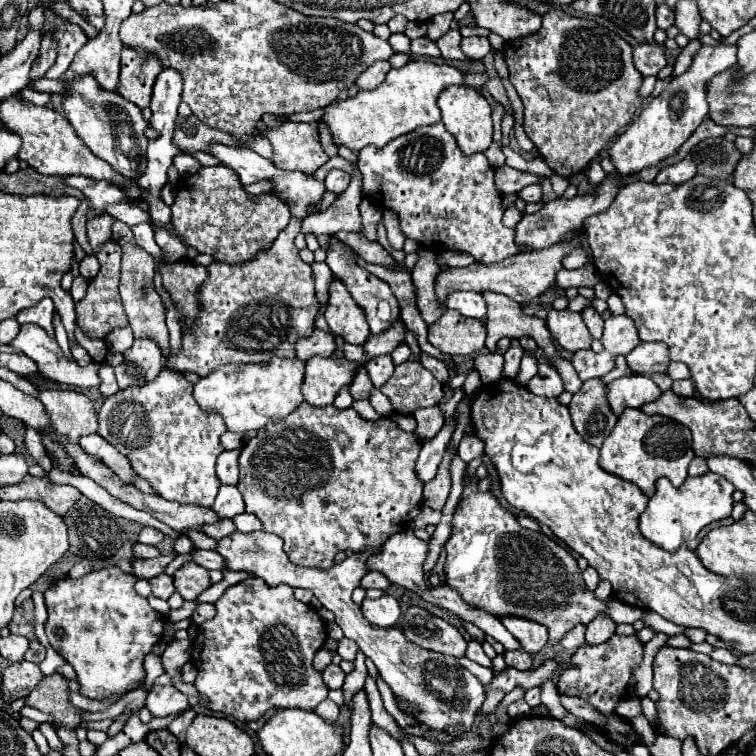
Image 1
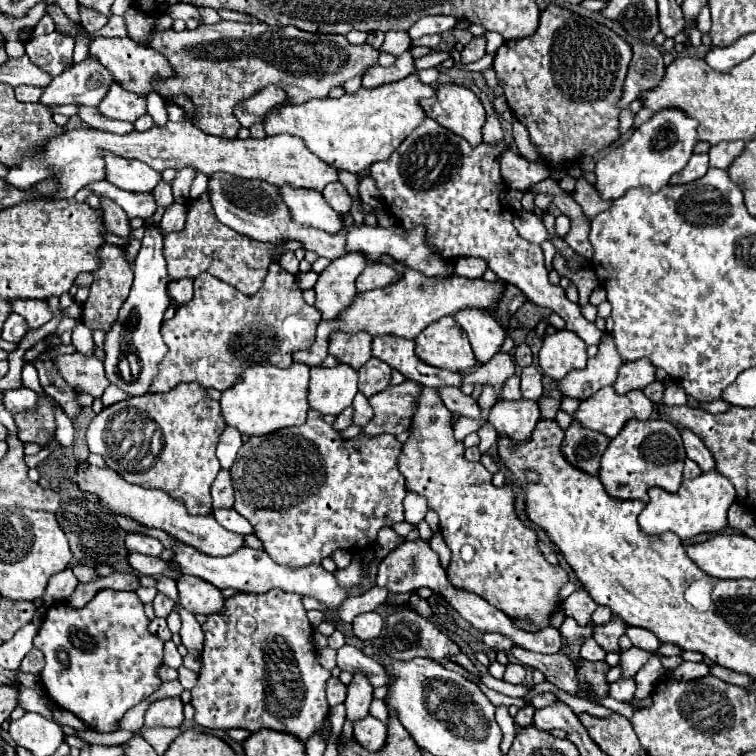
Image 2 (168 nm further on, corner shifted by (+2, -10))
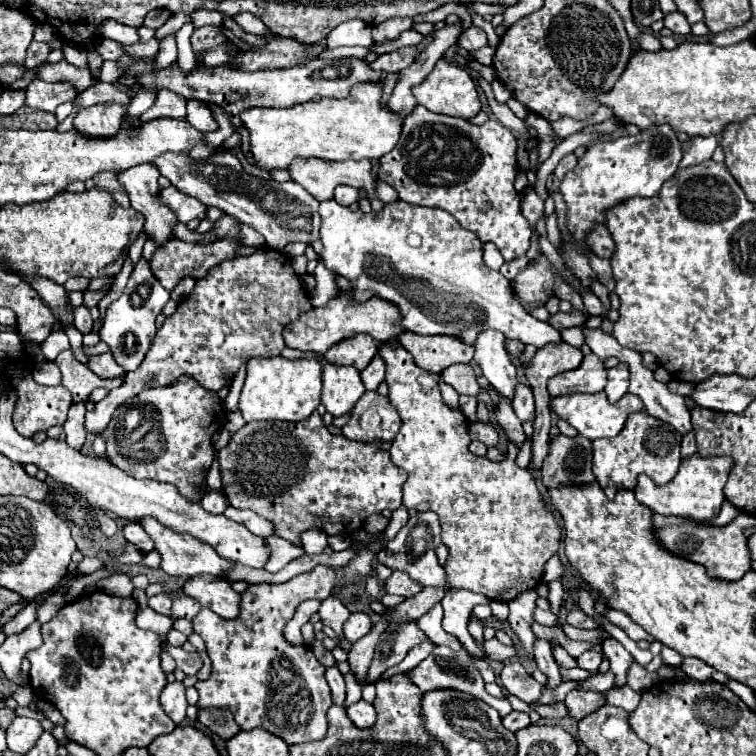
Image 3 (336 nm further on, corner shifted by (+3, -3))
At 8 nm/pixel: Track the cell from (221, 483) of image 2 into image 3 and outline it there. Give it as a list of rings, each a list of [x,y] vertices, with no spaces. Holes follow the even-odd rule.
[[[208,489],[206,495],[202,497],[200,505],[202,505],[208,513],[224,513],[224,509],[228,507],[228,501],[226,501],[226,495],[224,495],[222,491]]]

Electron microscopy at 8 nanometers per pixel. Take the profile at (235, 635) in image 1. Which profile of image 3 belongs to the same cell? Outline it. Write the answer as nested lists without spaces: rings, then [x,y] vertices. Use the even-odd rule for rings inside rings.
[[[400,505],[400,509],[392,513],[390,525],[380,533],[380,537],[372,539],[368,545],[352,543],[356,555],[342,567],[316,565],[312,571],[280,585],[248,585],[242,593],[240,613],[234,621],[222,621],[222,617],[210,613],[210,609],[202,609],[192,619],[192,625],[206,643],[206,653],[212,659],[212,675],[206,681],[196,681],[194,687],[200,693],[196,707],[224,707],[234,713],[240,729],[248,731],[264,727],[266,731],[282,737],[288,745],[322,739],[326,735],[326,711],[332,705],[330,687],[324,679],[326,667],[316,659],[308,645],[288,643],[284,627],[294,617],[302,601],[324,601],[334,589],[370,577],[372,561],[378,551],[386,545],[386,541],[392,541],[398,535],[408,517],[408,509]]]

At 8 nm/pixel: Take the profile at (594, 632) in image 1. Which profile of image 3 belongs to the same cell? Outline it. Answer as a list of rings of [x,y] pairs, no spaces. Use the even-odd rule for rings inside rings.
[[[590,649],[590,651],[584,651],[576,661],[578,661],[578,667],[582,667],[582,669],[598,671],[598,665],[600,665],[600,661],[602,661],[602,653]]]

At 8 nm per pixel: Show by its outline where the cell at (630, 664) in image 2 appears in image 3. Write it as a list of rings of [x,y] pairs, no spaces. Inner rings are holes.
[[[608,671],[608,673],[598,673],[594,675],[592,679],[586,679],[584,685],[580,689],[592,689],[592,691],[598,691],[598,693],[604,693],[608,689],[614,687],[614,681],[616,681],[616,675],[614,671]]]

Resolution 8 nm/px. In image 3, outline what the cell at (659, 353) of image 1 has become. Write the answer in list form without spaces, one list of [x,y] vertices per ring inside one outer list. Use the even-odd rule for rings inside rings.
[[[616,365],[612,369],[608,369],[608,385],[606,385],[606,395],[610,403],[616,403],[622,395],[626,395],[630,385],[630,371],[626,369],[626,365]]]

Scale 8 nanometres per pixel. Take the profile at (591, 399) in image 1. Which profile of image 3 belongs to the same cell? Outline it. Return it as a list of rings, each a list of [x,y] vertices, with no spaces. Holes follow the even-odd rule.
[[[556,435],[550,439],[550,451],[540,469],[542,483],[550,487],[578,485],[594,481],[592,473],[592,441],[576,435]]]

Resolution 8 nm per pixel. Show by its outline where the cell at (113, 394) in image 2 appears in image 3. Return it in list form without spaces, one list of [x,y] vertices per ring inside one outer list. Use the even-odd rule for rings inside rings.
[[[260,249],[250,257],[236,257],[232,261],[224,261],[222,265],[210,269],[210,273],[202,279],[196,279],[194,291],[190,293],[188,301],[180,301],[178,309],[164,321],[158,329],[150,351],[142,365],[124,375],[124,383],[112,389],[92,411],[86,413],[86,431],[100,433],[112,419],[112,413],[118,405],[126,403],[134,395],[150,387],[166,387],[182,375],[194,377],[206,389],[218,391],[222,387],[230,387],[232,377],[240,371],[240,367],[252,357],[276,357],[282,353],[284,339],[282,331],[290,321],[296,321],[304,311],[310,311],[310,299],[300,285],[298,275],[294,273],[290,261],[274,249]]]

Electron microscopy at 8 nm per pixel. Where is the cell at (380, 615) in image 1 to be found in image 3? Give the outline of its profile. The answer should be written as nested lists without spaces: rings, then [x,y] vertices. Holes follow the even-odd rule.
[[[352,613],[344,623],[344,637],[354,643],[372,629],[372,619],[368,613]]]

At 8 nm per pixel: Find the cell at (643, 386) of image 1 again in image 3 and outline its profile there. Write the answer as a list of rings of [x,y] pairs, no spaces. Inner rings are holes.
[[[604,391],[594,393],[594,395],[586,395],[586,393],[560,395],[560,397],[554,397],[554,399],[550,401],[550,407],[558,413],[558,417],[562,417],[564,421],[568,421],[568,423],[570,423],[570,425],[572,425],[582,437],[588,437],[588,439],[616,437],[616,435],[620,433],[620,429],[624,427],[628,415],[644,409],[642,399],[640,399],[640,397],[634,397],[632,393],[626,393],[620,401],[610,403]]]

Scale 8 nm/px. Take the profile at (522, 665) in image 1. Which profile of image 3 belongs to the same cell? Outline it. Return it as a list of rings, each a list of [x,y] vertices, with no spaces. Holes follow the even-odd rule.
[[[518,661],[504,663],[504,667],[500,671],[500,679],[502,679],[502,687],[508,693],[514,693],[518,699],[522,699],[526,703],[538,701],[542,697],[544,687],[538,685]]]

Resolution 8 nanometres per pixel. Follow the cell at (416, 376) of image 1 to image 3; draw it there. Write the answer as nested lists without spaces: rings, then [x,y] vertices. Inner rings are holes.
[[[366,391],[358,399],[358,405],[354,405],[352,419],[342,427],[342,435],[364,443],[374,439],[392,441],[400,425],[402,419],[394,405],[390,405],[390,399],[378,391]]]

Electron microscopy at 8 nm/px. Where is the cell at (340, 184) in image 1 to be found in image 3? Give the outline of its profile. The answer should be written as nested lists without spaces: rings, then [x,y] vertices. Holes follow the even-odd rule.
[[[338,185],[338,189],[334,189],[334,201],[340,203],[342,207],[350,207],[352,203],[358,201],[358,191],[348,185]]]

